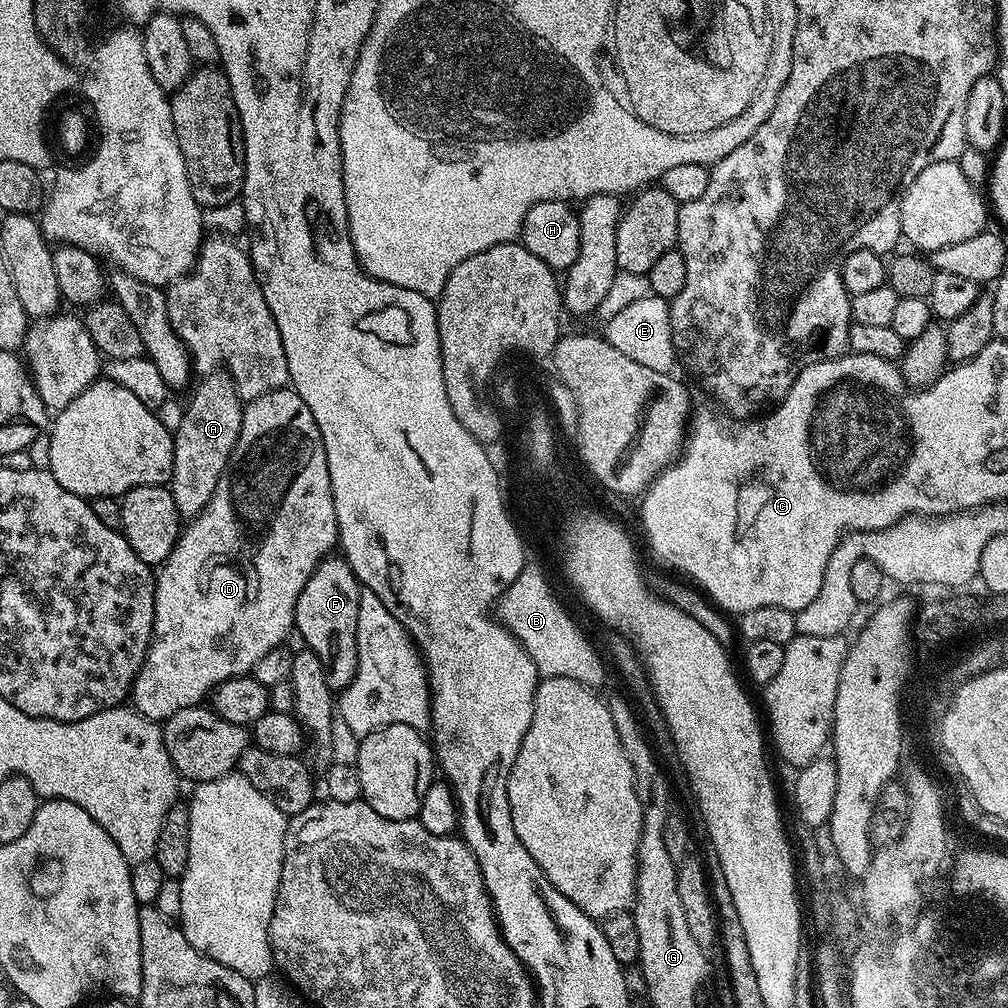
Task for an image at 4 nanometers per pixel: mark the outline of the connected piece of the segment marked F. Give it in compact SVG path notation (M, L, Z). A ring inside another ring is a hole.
M333 554L316 567L314 574L310 574L296 603L295 631L297 633L300 631L300 636L304 639L303 647L320 656L322 666L326 670L326 682L334 690L343 690L346 686L350 686L358 670L358 602L361 591L361 582L347 560L343 555Z

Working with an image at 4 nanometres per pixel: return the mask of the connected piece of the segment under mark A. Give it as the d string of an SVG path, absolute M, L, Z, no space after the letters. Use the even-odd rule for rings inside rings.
M219 368L205 373L199 380L201 382L195 385L197 388L192 400L186 404L180 428L173 433L174 466L168 483L181 517L188 520L200 515L217 489L244 417L244 402L227 372Z

